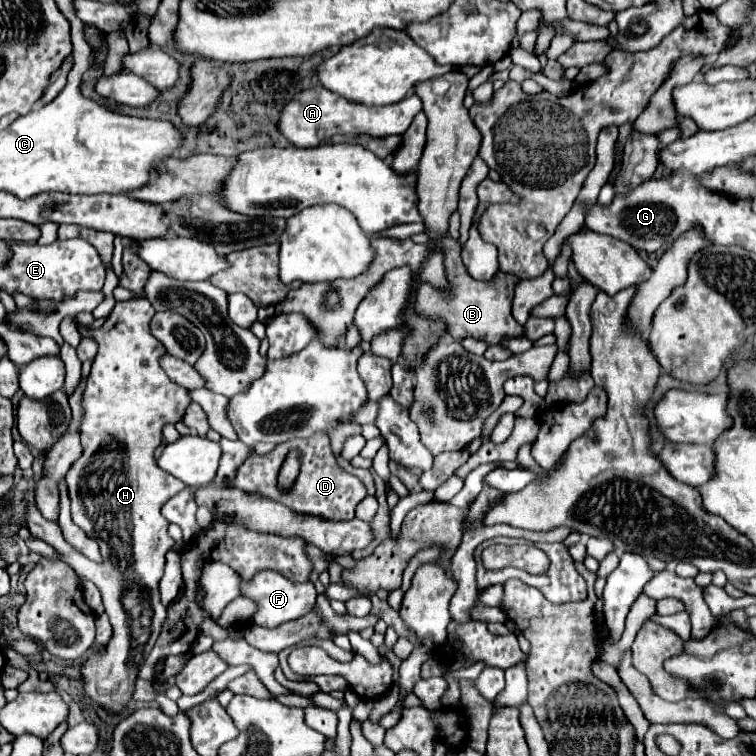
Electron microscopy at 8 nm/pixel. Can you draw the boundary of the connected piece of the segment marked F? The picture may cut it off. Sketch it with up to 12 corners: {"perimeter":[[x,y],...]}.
{"perimeter":[[276,571],[240,579],[258,607],[254,623],[276,627],[312,611],[312,583]]}

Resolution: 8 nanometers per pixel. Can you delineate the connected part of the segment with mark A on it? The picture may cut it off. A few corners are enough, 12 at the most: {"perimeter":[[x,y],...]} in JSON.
{"perimeter":[[326,87],[306,89],[280,117],[296,147],[332,135],[402,135],[422,111],[398,105],[362,105]]}

